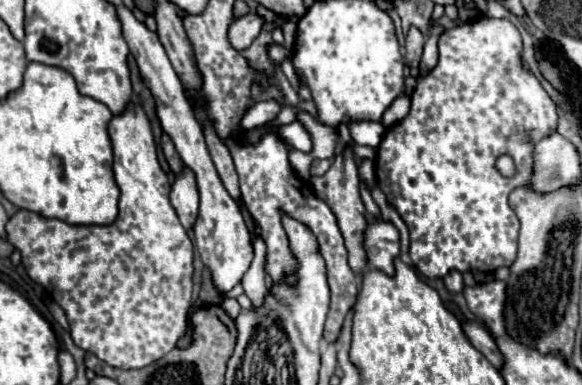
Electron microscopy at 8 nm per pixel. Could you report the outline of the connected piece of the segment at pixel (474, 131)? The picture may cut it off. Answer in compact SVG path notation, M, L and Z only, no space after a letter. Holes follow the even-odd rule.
M479 17L473 23L461 23L453 29L447 29L441 37L439 37L439 61L437 65L423 77L417 79L417 87L411 95L411 109L409 115L391 125L379 147L377 147L377 157L375 157L375 175L377 175L377 183L381 187L381 191L385 193L389 205L393 205L397 209L397 213L401 215L401 219L407 223L409 233L411 233L411 247L409 247L409 255L413 265L417 267L417 271L427 277L427 279L437 279L437 277L445 277L451 269L457 269L461 273L465 271L485 271L485 273L493 273L497 267L509 267L513 265L515 257L517 257L517 235L519 235L519 219L513 213L513 209L507 203L509 193L515 187L521 187L527 183L527 179L531 179L531 155L535 149L535 143L539 139L545 139L547 135L551 135L551 131L557 129L557 105L553 103L553 99L547 95L547 91L543 89L543 85L539 83L539 79L525 69L523 65L523 41L521 35L517 31L517 27L509 21L509 19L491 19L491 17ZM499 155L511 155L515 159L515 167L517 173L515 177L507 179L503 177L497 167L495 161Z

